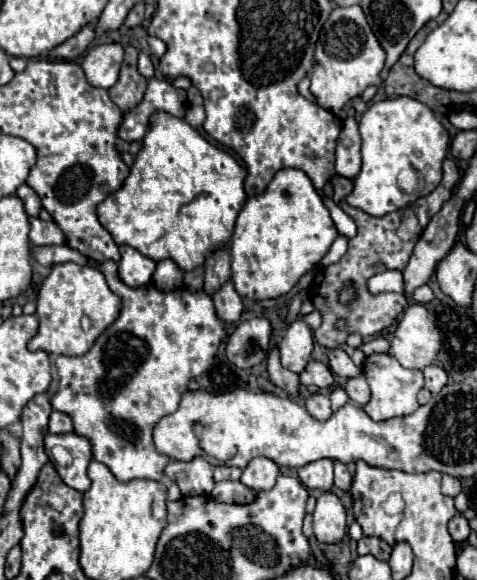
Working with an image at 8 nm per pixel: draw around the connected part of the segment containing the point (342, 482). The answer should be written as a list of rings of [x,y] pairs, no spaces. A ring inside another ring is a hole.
[[[339,461],[335,463],[335,487],[343,489],[343,491],[347,491],[351,487],[351,475],[349,475],[345,463],[339,463]]]

